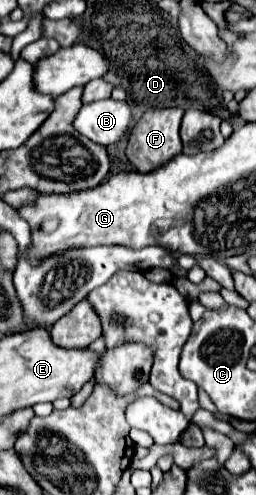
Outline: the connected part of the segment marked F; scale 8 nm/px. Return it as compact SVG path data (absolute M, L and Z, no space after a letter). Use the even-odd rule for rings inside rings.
M153 109L143 113L143 117L131 129L129 145L125 151L127 159L137 167L137 171L151 173L153 169L165 165L165 161L181 153L181 139L179 139L181 117L183 117L183 109Z

